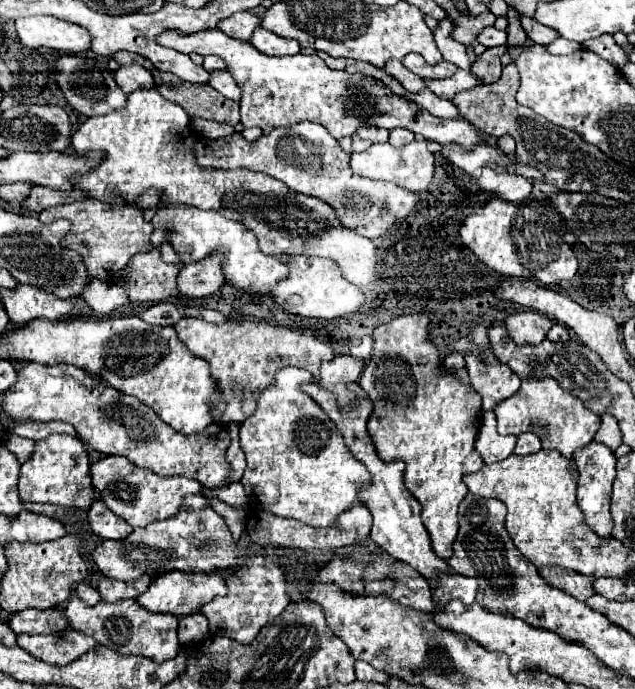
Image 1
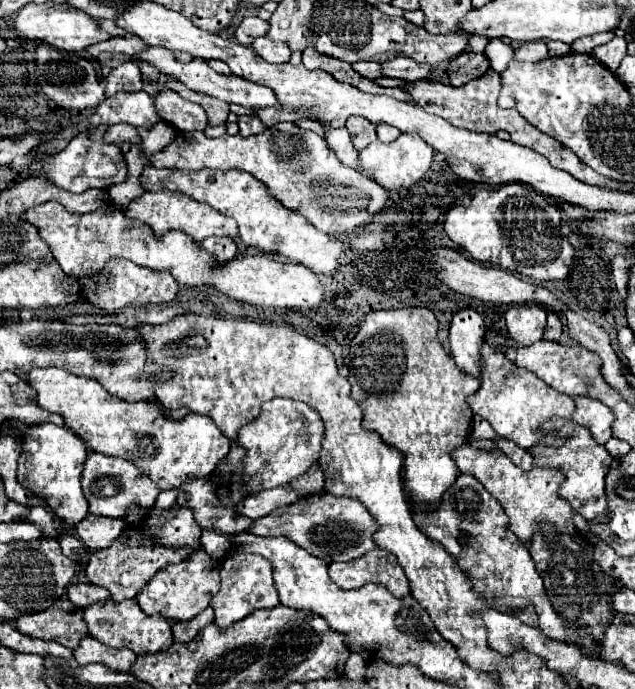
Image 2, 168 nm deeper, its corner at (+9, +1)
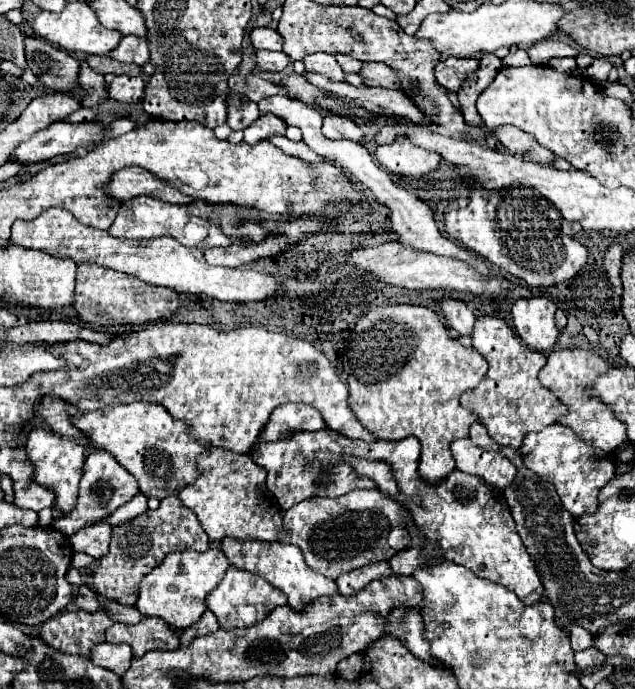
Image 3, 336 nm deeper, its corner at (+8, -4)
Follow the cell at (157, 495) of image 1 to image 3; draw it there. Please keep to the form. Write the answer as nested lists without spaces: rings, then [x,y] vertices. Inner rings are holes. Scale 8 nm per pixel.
[[[104,449],[92,451],[86,457],[86,461],[84,461],[84,471],[82,471],[82,479],[80,479],[80,491],[78,491],[76,507],[70,513],[66,513],[60,519],[56,519],[52,523],[52,527],[62,531],[64,535],[74,535],[74,531],[78,531],[78,529],[82,529],[86,525],[94,525],[96,521],[100,521],[106,515],[110,515],[112,511],[116,511],[120,505],[128,503],[136,493],[138,493],[138,483],[114,459],[112,453],[108,453]]]

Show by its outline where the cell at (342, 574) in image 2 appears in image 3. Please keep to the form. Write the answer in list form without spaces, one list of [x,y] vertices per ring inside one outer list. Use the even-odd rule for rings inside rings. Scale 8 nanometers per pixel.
[[[380,561],[380,563],[370,563],[370,565],[362,567],[362,569],[356,569],[356,571],[350,571],[346,575],[342,575],[336,581],[336,585],[338,585],[338,591],[342,595],[356,595],[370,581],[382,579],[382,577],[390,577],[390,575],[392,575],[390,565],[386,561]]]

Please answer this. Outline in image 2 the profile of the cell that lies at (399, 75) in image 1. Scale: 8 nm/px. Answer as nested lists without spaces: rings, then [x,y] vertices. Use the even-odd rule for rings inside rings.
[[[355,62],[353,68],[355,68],[361,76],[365,76],[365,78],[369,78],[369,80],[377,80],[377,78],[383,76],[383,74],[381,74],[381,64],[377,64],[377,62]]]

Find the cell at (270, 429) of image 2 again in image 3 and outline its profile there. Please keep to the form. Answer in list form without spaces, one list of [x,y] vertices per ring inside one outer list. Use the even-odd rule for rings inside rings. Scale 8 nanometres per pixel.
[[[280,405],[272,411],[262,441],[276,441],[294,431],[318,431],[324,427],[322,415],[312,405]]]

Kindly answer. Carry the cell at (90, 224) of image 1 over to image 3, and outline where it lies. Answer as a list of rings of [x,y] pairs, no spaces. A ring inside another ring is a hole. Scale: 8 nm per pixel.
[[[50,209],[42,213],[34,221],[14,223],[10,241],[14,245],[22,245],[28,249],[42,249],[54,257],[70,257],[76,263],[94,261],[102,267],[134,275],[146,283],[162,285],[174,289],[178,293],[190,295],[208,295],[220,301],[262,301],[276,295],[276,279],[264,275],[256,269],[248,267],[214,267],[206,263],[204,253],[196,247],[184,247],[176,239],[158,237],[152,241],[130,241],[130,239],[114,239],[108,231],[98,231],[94,227],[82,225],[70,211],[66,209]]]

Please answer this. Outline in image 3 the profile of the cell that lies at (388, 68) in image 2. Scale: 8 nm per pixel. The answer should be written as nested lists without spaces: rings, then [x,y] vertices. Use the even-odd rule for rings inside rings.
[[[362,63],[362,69],[358,75],[362,77],[366,87],[384,87],[384,89],[398,87],[394,71],[390,71],[390,67],[380,63]]]

